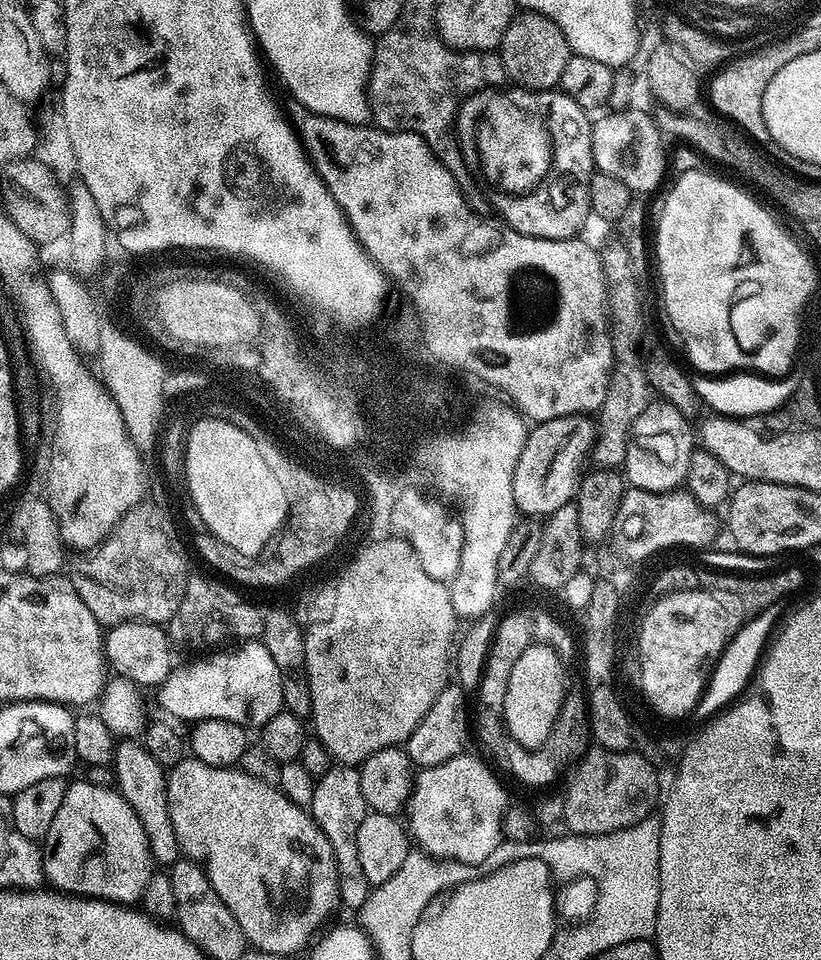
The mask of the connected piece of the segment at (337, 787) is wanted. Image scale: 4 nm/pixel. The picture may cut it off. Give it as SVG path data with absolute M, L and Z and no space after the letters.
M337 763L322 774L314 786L314 798L310 809L314 822L326 834L330 846L334 850L334 862L340 887L340 904L343 907L358 910L366 902L370 885L366 873L358 859L358 826L362 826L362 818L370 809L362 794L359 767L351 764Z

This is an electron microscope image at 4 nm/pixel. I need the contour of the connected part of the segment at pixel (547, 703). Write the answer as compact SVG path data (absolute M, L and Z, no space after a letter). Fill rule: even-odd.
M533 642L528 649L522 651L522 656L510 671L503 718L508 733L522 746L538 748L550 736L566 693L564 668L565 661L561 660L550 645Z

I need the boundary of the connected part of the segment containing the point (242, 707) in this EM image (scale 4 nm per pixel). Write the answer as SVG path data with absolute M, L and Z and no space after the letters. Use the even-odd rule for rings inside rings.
M259 639L237 643L229 652L216 650L204 654L201 660L192 660L189 664L173 667L163 684L159 685L160 704L172 716L180 720L195 722L206 718L222 718L235 724L245 726L262 726L275 712L284 708L282 698L282 678L278 678L278 666L274 666L274 658L270 658L270 650Z

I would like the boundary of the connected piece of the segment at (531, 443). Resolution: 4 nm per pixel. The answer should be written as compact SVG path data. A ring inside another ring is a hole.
M587 415L541 420L529 431L512 479L514 502L525 517L547 518L554 510L573 503L585 471L584 459L589 459L597 437L597 425L588 420Z

